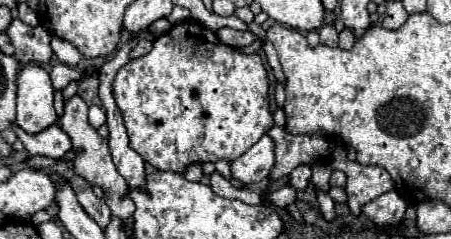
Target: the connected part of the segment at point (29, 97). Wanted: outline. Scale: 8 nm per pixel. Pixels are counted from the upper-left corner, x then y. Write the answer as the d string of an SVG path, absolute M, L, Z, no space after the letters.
M26 65L18 75L16 123L28 135L36 135L58 121L54 111L54 87L40 65Z

